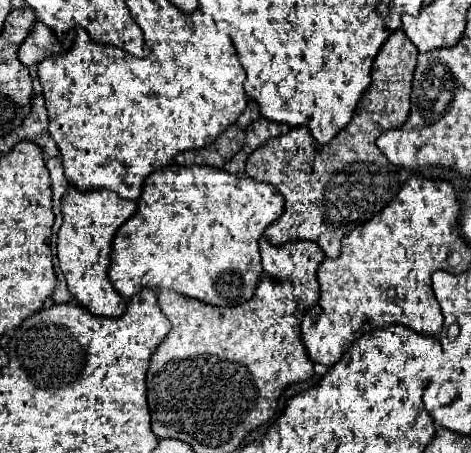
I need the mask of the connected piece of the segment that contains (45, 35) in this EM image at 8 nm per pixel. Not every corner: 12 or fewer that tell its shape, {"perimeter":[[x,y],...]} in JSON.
{"perimeter":[[34,23],[18,49],[30,67],[68,51],[66,43],[44,25]]}

